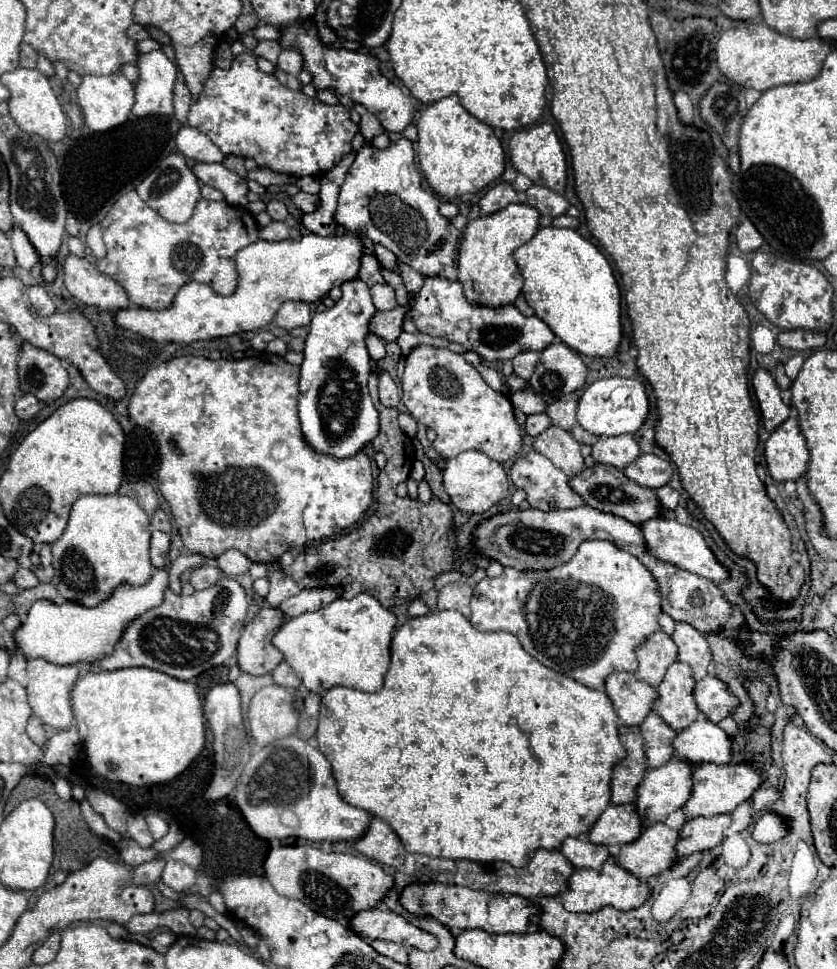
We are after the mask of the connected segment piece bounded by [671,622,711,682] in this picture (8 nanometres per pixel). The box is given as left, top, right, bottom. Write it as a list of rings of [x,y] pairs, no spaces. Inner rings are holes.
[[[677,622],[675,632],[671,634],[671,640],[679,648],[679,662],[685,662],[693,670],[693,680],[699,682],[701,678],[707,676],[707,666],[711,662],[711,650],[709,644],[705,642],[705,634],[695,630],[691,624]]]

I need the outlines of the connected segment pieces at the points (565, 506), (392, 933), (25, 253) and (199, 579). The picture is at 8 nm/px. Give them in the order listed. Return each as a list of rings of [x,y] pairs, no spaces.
[[[527,452],[527,454],[521,454],[513,466],[511,466],[511,482],[515,488],[523,490],[527,494],[527,502],[531,508],[537,508],[537,510],[571,510],[571,508],[577,508],[583,504],[583,500],[569,488],[569,476],[563,474],[563,470],[555,468],[551,464],[551,460],[547,460],[543,454],[539,452]]]
[[[371,908],[371,910],[357,912],[349,920],[349,926],[355,934],[369,938],[369,940],[379,938],[379,940],[389,940],[389,942],[413,946],[419,950],[433,950],[437,946],[437,942],[431,934],[415,928],[405,918],[401,918],[389,910],[385,912],[379,908]]]
[[[13,228],[13,230],[9,232],[9,240],[11,240],[13,252],[15,252],[15,258],[17,258],[17,266],[29,270],[29,268],[33,268],[33,266],[39,262],[37,254],[35,254],[35,248],[31,246],[31,242],[29,242],[29,238],[23,234],[23,230]]]
[[[203,564],[199,568],[195,568],[191,574],[189,574],[189,582],[195,590],[203,590],[203,588],[209,588],[213,586],[217,580],[221,578],[221,570],[217,566],[211,566],[211,564]]]

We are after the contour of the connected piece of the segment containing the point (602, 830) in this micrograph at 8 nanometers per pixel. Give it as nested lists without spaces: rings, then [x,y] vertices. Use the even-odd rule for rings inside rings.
[[[609,804],[607,810],[599,816],[599,820],[591,826],[587,840],[591,844],[603,846],[621,846],[633,842],[641,832],[641,820],[635,812],[635,804],[615,806]]]

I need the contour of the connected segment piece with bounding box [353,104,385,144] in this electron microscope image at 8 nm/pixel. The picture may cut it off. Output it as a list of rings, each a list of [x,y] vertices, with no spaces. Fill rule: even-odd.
[[[355,104],[353,108],[361,114],[361,124],[359,124],[359,128],[361,128],[361,134],[363,134],[363,138],[365,138],[365,142],[367,142],[367,144],[369,144],[375,136],[379,136],[379,134],[383,134],[383,132],[385,132],[385,130],[383,130],[383,126],[381,126],[381,122],[379,122],[371,112],[367,112],[367,108],[365,108],[365,106]]]

